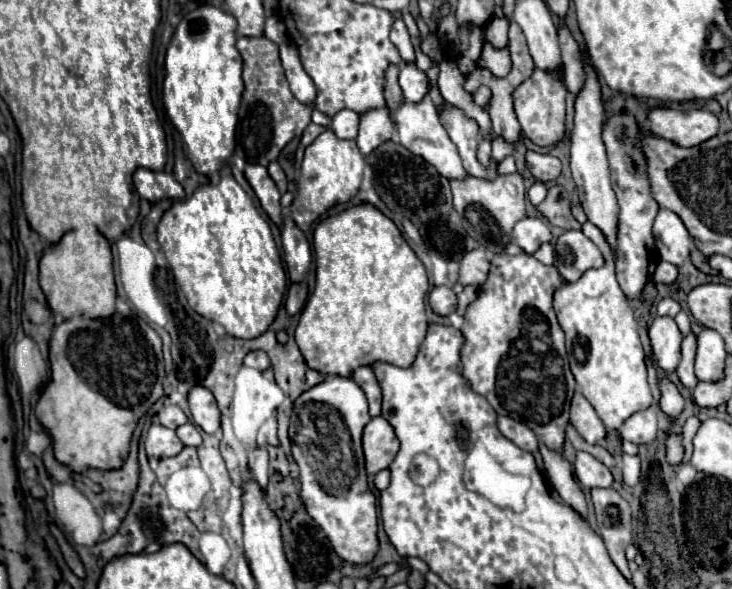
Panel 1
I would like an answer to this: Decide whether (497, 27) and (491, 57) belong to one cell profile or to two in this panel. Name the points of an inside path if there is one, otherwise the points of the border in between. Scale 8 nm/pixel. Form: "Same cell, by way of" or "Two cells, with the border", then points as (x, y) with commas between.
Two cells, with the border (485, 41), (490, 42), (490, 44), (493, 44), (496, 48), (499, 49), (505, 48), (507, 45), (509, 45)

